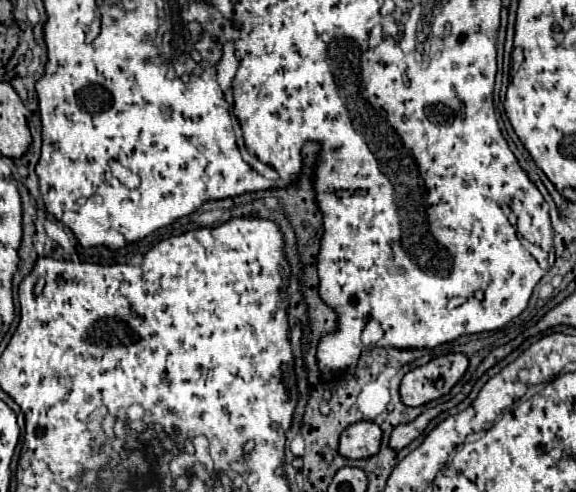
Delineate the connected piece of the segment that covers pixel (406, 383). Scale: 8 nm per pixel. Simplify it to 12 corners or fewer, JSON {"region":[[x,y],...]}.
{"region":[[449,353],[409,371],[401,401],[417,407],[447,395],[465,355]]}

